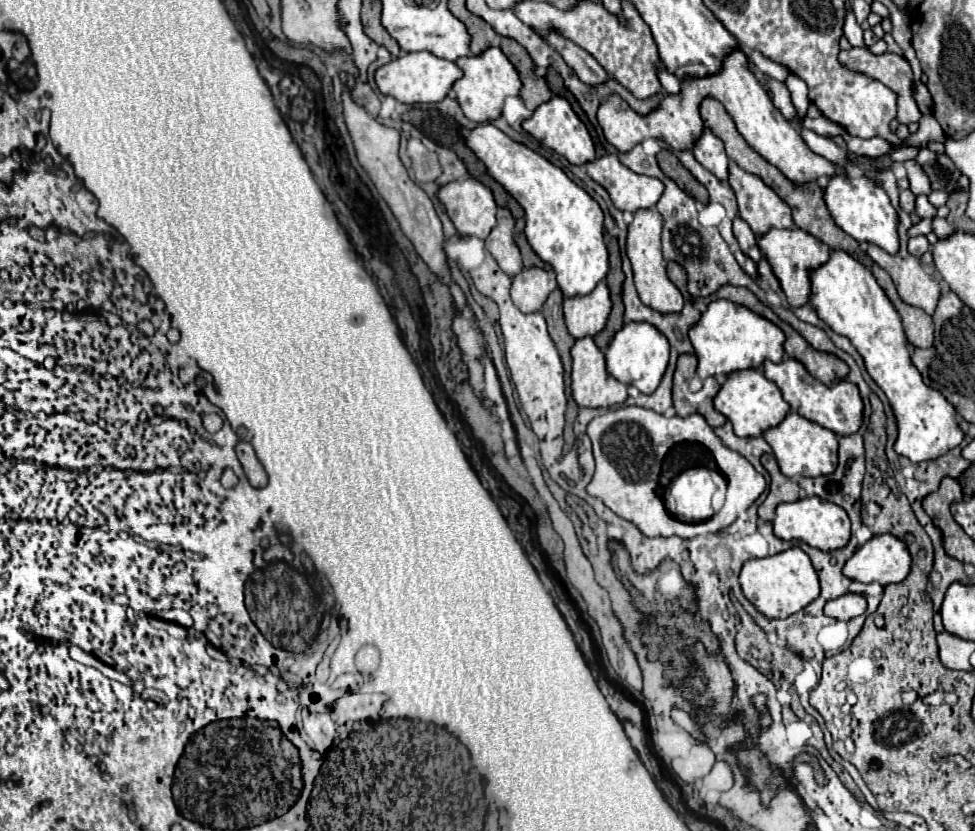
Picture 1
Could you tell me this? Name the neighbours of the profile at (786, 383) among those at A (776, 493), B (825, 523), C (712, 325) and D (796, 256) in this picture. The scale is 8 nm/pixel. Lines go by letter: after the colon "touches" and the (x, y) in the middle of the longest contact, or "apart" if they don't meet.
A: apart
B: apart
C: touches (772, 361)
D: apart

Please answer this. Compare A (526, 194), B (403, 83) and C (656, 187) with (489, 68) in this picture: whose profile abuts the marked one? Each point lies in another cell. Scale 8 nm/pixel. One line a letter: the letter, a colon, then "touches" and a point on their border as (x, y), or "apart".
A: touches (483, 123)
B: touches (459, 77)
C: apart

